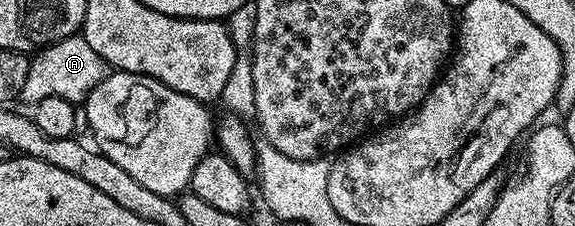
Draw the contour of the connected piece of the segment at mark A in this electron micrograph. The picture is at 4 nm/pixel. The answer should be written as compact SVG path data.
M77 33L57 41L54 45L46 46L31 58L20 97L28 105L54 97L68 99L78 105L85 102L87 95L99 86L111 71L110 64L103 56L98 55L88 41Z

